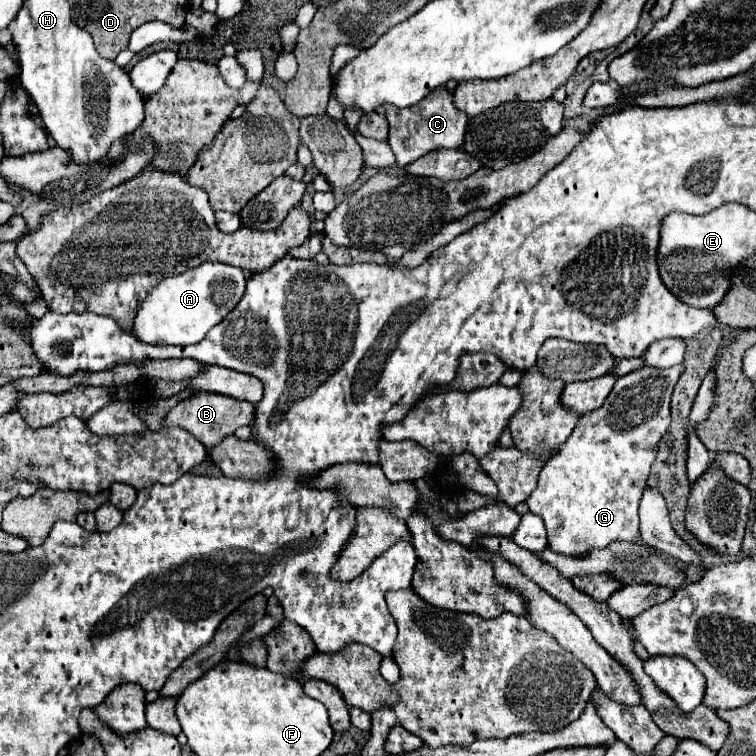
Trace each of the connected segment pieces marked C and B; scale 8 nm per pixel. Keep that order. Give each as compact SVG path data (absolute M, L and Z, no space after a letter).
M433 89L431 97L425 97L419 101L419 105L407 107L407 109L397 109L395 105L383 105L385 115L389 119L389 147L395 155L395 165L397 167L407 167L419 157L427 155L433 149L455 149L463 145L465 129L467 129L467 115L463 115L459 109L453 105L453 95L445 89Z
M199 391L191 395L189 399L181 399L165 417L167 425L177 425L187 429L195 439L199 439L205 447L217 445L225 435L235 433L237 427L241 425L251 425L255 413L255 405L239 399L231 399L227 395L217 395L217 393L205 393Z

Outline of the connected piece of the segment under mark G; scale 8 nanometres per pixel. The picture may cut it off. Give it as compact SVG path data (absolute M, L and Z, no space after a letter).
M679 363L679 365L673 365L669 369L655 369L655 367L643 367L639 371L631 371L623 377L617 379L611 395L607 397L607 401L601 405L601 409L595 409L591 413L585 413L583 415L583 421L579 421L579 425L573 429L571 437L559 447L559 451L555 453L555 457L551 457L551 461L541 469L541 475L539 475L539 483L537 483L537 489L529 495L527 499L527 505L529 505L529 511L539 515L543 521L545 521L545 527L547 527L547 539L549 539L549 547L555 549L555 553L563 553L563 555L579 555L579 553L587 553L591 551L593 547L607 547L611 541L619 539L619 541L629 541L629 543L643 543L641 537L639 537L639 517L637 517L637 507L639 507L639 499L643 497L643 491L647 489L647 479L649 479L649 473L651 473L651 465L657 457L657 451L659 451L659 443L663 441L663 437L667 435L669 431L669 425L671 425L671 409L669 409L669 403L671 403L671 393L683 373L685 365Z

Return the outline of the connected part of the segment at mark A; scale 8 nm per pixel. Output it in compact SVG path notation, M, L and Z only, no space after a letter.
M205 261L181 275L163 279L149 297L139 305L133 333L143 343L151 345L193 345L199 343L211 327L221 323L241 301L247 287L243 269Z

